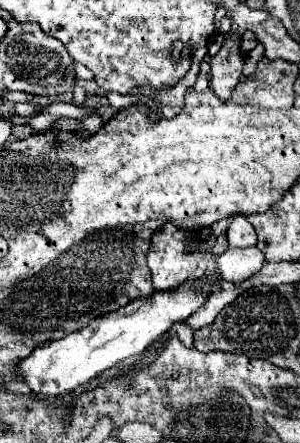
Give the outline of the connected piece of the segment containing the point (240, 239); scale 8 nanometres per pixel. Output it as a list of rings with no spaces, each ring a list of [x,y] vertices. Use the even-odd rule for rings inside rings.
[[[237,214],[237,216],[233,216],[233,222],[227,230],[227,240],[229,240],[231,248],[235,248],[235,246],[247,248],[247,246],[255,246],[257,234],[253,230],[253,224],[245,216]]]

